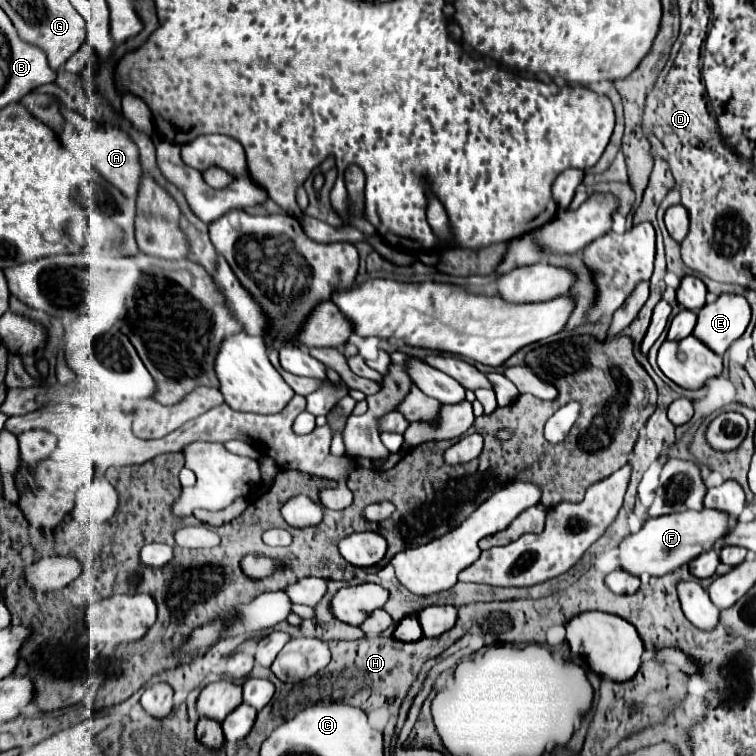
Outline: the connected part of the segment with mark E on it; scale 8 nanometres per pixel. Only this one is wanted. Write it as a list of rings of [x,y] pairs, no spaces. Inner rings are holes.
[[[723,293],[699,311],[693,335],[717,355],[723,355],[725,349],[745,333],[749,319],[751,307],[743,295]]]

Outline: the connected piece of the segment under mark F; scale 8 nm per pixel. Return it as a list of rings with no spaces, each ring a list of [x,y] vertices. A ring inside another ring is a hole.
[[[701,509],[701,511],[683,511],[673,515],[663,515],[657,519],[649,519],[643,529],[635,535],[629,535],[619,547],[621,567],[629,573],[643,575],[667,575],[681,565],[687,565],[697,555],[711,551],[715,541],[723,541],[723,533],[735,525],[735,519],[729,513],[717,509]]]

